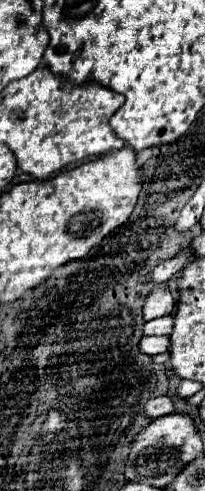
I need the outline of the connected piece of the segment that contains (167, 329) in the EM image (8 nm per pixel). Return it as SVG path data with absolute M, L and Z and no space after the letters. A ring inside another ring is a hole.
M163 315L157 319L151 319L145 323L143 333L145 335L171 335L173 331L173 323L175 323L175 315Z

